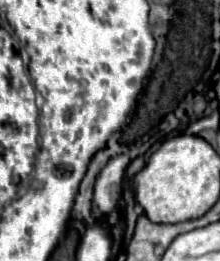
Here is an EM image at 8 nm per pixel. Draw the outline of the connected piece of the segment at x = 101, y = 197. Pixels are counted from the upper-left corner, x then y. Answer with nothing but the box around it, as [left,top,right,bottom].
[93,154,129,214]

